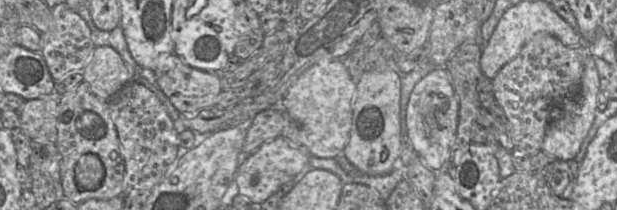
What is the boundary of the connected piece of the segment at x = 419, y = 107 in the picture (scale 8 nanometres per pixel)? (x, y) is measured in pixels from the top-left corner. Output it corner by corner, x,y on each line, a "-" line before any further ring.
437,67
423,77
411,92
406,110
406,123
417,155
434,170
449,170
450,152
455,141
459,101
451,75
445,67

